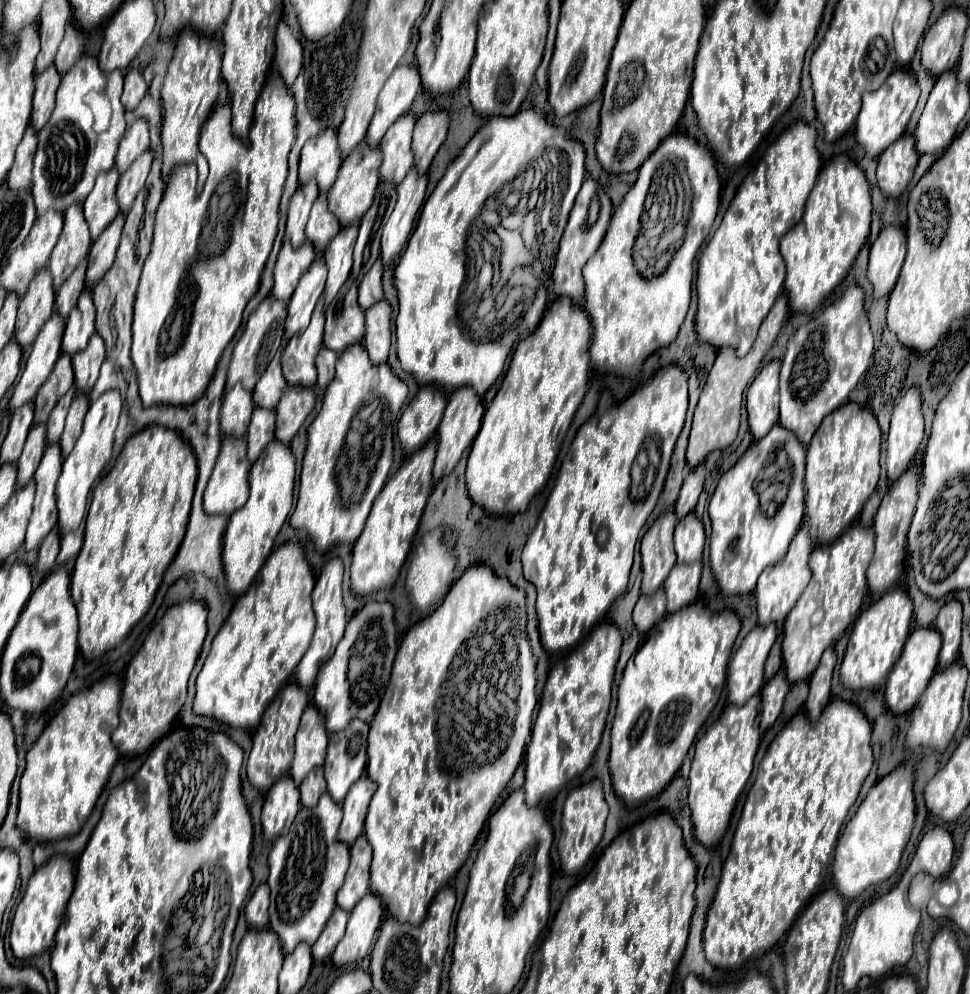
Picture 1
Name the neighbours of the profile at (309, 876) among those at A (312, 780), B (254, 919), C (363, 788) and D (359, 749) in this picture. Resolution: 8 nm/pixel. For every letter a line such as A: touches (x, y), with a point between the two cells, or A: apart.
A: touches (316, 804)
B: touches (269, 903)
C: touches (338, 828)
D: touches (331, 798)

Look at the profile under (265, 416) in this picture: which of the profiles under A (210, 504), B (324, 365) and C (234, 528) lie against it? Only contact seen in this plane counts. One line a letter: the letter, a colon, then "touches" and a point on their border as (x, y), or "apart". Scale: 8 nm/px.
A: touches (246, 450)
B: apart
C: touches (261, 451)

